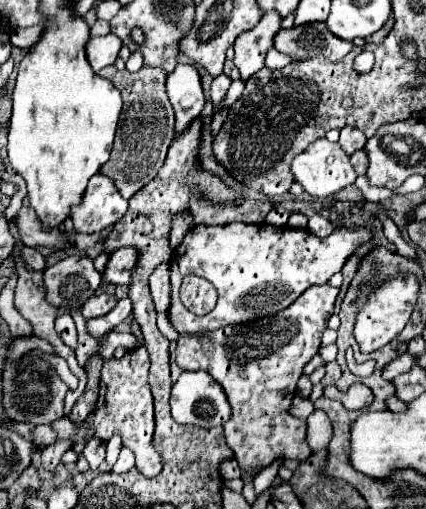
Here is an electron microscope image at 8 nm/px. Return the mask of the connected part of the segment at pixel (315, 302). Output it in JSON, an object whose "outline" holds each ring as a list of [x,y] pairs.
{"outline":[[[313,285],[309,287],[293,305],[289,305],[285,311],[263,317],[259,321],[247,323],[247,325],[229,325],[223,329],[217,329],[209,335],[183,335],[177,341],[177,365],[185,371],[207,371],[225,391],[229,405],[233,409],[231,419],[223,425],[225,427],[225,439],[227,445],[233,449],[235,459],[241,467],[241,477],[253,481],[255,471],[269,465],[273,459],[299,459],[305,461],[313,451],[306,441],[306,421],[287,413],[291,399],[295,397],[295,385],[297,379],[303,375],[303,365],[311,361],[313,355],[319,351],[321,335],[327,329],[327,319],[333,313],[333,303],[339,289],[331,285]]]}

